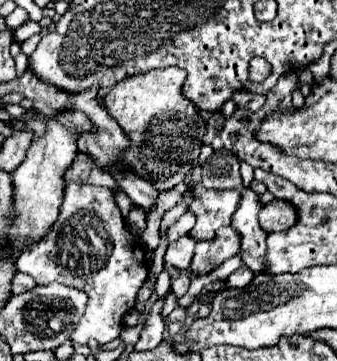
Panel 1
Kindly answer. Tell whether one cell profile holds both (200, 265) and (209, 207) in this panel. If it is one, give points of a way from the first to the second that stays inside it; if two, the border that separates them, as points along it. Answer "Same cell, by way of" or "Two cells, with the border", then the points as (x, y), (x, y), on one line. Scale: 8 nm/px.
Two cells, with the border (197, 241), (211, 240), (213, 237), (215, 237), (216, 232), (219, 231), (220, 228), (231, 225)

